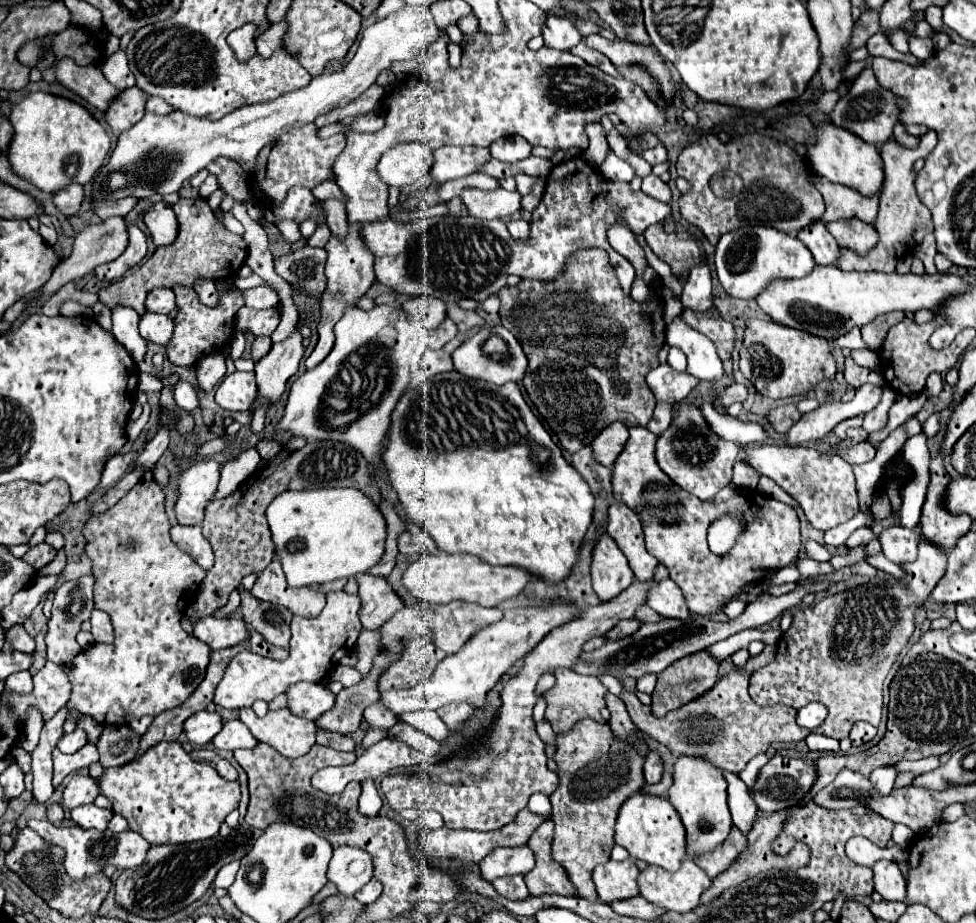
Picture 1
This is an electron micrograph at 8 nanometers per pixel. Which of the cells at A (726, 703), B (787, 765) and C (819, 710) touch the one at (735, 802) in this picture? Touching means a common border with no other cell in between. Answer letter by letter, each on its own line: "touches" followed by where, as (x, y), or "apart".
A: touches (731, 772)
B: touches (754, 802)
C: apart

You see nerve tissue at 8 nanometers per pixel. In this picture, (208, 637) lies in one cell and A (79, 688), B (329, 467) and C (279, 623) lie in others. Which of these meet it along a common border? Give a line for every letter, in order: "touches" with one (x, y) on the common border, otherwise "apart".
A: touches (203, 642)
B: touches (203, 618)
C: touches (244, 620)

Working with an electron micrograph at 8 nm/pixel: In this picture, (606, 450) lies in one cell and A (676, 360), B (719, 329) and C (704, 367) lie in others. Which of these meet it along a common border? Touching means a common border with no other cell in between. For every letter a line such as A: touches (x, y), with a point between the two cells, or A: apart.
A: apart
B: apart
C: apart

